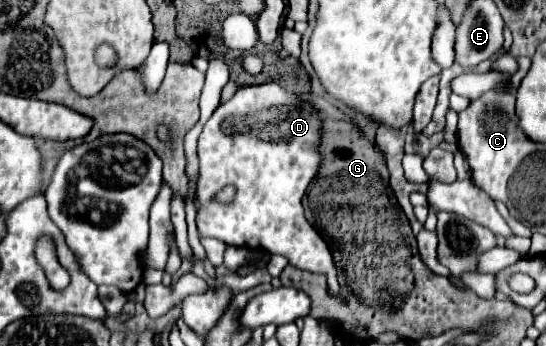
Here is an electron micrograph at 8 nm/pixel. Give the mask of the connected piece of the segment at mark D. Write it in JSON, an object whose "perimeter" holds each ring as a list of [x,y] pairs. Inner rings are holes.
{"perimeter":[[[277,83],[239,87],[239,91],[227,103],[221,103],[213,111],[203,127],[203,133],[199,135],[199,201],[203,203],[203,207],[197,213],[197,227],[201,237],[215,237],[225,245],[283,255],[289,259],[291,265],[299,269],[325,273],[329,285],[327,291],[329,295],[337,297],[341,287],[337,281],[333,255],[329,253],[329,245],[325,245],[325,239],[305,219],[301,205],[303,193],[317,175],[317,167],[321,165],[321,155],[317,153],[317,145],[321,143],[321,127],[323,113],[317,111],[311,103],[299,99],[295,93],[287,93]],[[229,183],[237,187],[235,201],[231,205],[215,205],[213,195]]]}

